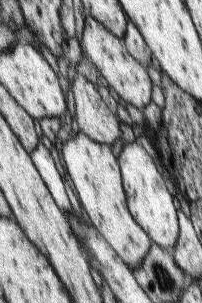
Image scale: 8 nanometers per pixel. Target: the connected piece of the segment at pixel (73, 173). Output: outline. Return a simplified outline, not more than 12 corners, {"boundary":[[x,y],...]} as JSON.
{"boundary":[[78,132],[64,171],[92,226],[131,270],[152,241],[126,207],[110,147]]}

